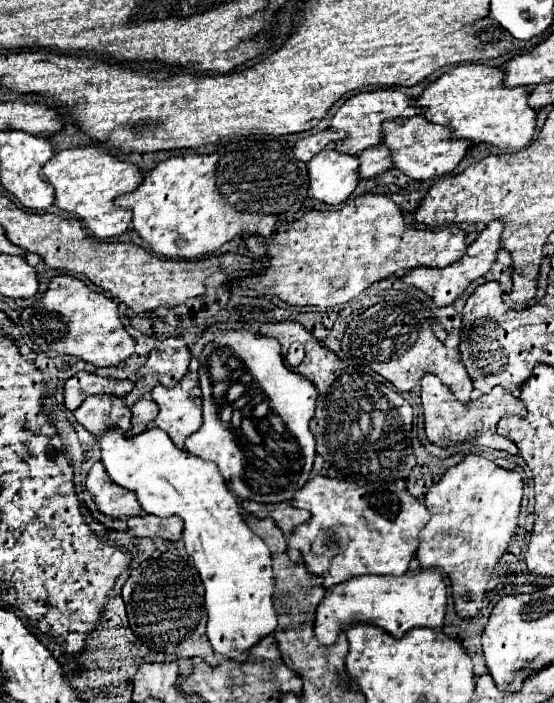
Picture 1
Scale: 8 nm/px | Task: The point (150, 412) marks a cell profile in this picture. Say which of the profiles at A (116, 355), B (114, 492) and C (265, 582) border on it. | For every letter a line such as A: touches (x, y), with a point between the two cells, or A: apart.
A: apart
B: apart
C: touches (141, 432)

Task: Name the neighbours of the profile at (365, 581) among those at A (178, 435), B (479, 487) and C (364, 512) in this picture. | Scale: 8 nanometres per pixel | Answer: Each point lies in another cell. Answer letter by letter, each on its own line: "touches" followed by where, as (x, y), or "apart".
A: apart
B: touches (435, 569)
C: touches (367, 574)

